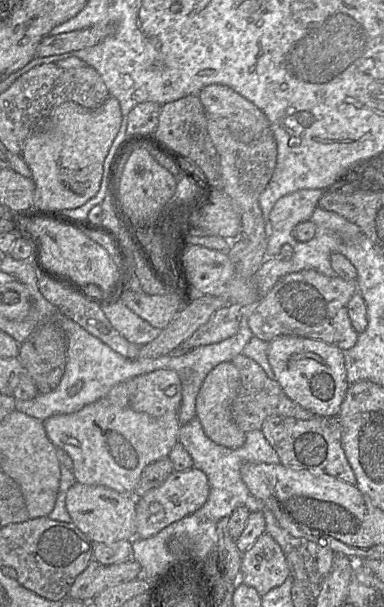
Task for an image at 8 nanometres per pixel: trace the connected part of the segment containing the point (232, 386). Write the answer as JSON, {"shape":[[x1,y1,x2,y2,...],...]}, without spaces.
{"shape":[[231,361,222,362,208,373,195,402,196,417,200,421,205,435,214,443,230,449,241,447,246,440,246,433,235,424,231,416,231,405,239,387,240,376,237,368]]}

